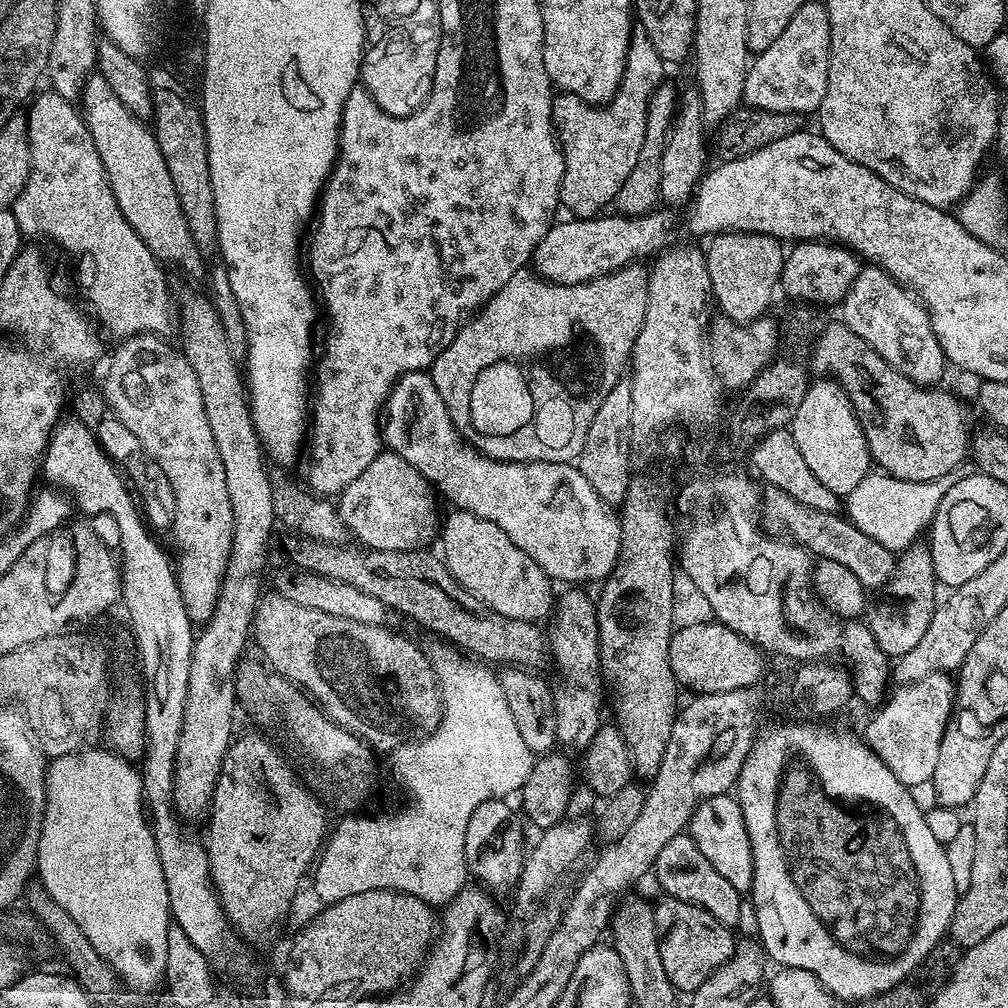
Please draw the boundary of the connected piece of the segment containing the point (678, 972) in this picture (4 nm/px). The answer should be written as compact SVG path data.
M671 898L661 899L661 904L655 905L656 935L659 936L658 954L670 982L681 993L691 994L697 986L711 976L720 967L721 957L712 956L716 948L712 943L716 940L718 925L716 919L706 910L693 904Z

